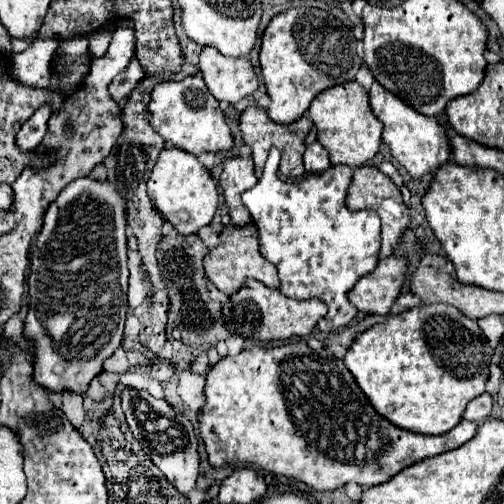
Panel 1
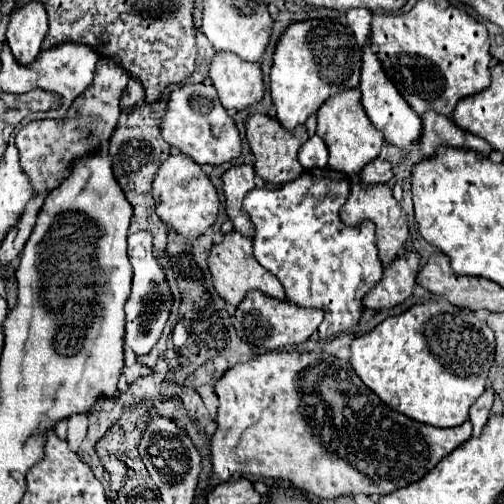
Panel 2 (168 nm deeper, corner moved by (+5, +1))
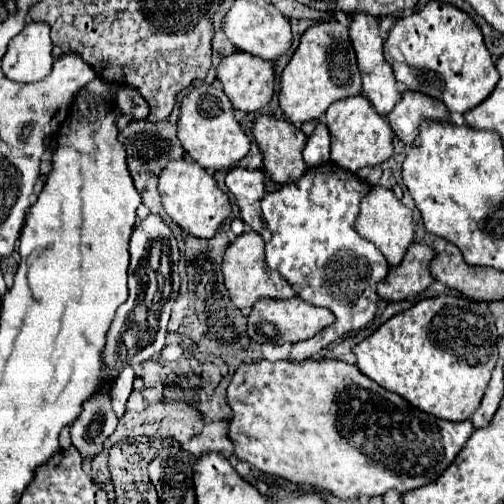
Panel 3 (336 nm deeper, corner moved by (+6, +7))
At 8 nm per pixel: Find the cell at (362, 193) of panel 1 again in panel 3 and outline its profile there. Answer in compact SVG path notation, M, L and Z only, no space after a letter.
M378 185L372 187L372 191L362 199L362 209L356 221L356 229L364 239L372 241L382 251L390 267L398 267L402 263L402 257L414 239L412 211L404 207L390 189Z

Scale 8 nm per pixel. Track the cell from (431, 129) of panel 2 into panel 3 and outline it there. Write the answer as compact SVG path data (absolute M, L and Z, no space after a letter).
M402 91L402 97L396 103L394 111L388 113L388 121L392 121L392 131L402 143L408 145L412 145L418 137L422 117L434 121L448 121L450 113L446 105L442 105L442 101L436 101L418 91Z

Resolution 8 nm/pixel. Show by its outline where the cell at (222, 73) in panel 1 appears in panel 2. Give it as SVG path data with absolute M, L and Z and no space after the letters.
M215 53L209 69L209 79L217 89L221 105L229 111L249 107L261 101L265 93L259 63L243 61L235 53Z

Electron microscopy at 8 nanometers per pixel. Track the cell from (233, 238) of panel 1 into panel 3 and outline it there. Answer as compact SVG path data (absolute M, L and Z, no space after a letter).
M246 229L236 241L230 243L230 247L224 253L222 273L224 273L224 283L230 293L230 299L238 309L250 309L260 299L292 299L296 295L292 285L266 265L264 241L252 229Z

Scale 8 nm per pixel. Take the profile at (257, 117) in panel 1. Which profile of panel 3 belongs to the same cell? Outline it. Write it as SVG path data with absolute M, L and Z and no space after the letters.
M262 115L254 121L252 133L256 137L256 143L258 143L260 151L264 153L264 171L270 175L272 181L276 181L278 185L288 185L288 183L298 181L306 173L306 163L302 159L302 149L306 145L306 135L302 133L302 129L294 127L286 119L276 119L276 117Z

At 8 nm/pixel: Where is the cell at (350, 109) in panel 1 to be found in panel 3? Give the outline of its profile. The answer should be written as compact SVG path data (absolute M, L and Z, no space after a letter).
M364 95L348 97L346 101L336 101L326 111L324 121L332 135L332 151L330 151L332 155L330 157L336 165L342 165L342 169L346 171L356 173L364 167L382 165L394 153L394 145L392 145L394 133L390 129L390 123L386 121L386 117L376 113L374 105L370 105L370 101Z

